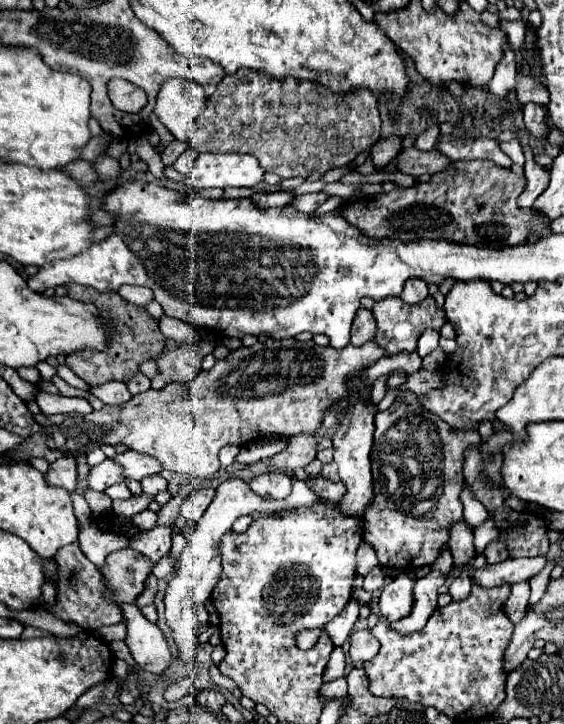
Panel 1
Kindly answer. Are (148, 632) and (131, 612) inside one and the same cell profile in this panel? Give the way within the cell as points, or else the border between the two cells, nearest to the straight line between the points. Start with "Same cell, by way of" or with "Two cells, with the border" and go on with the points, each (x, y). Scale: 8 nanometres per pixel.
Same cell, by way of (138, 621)

